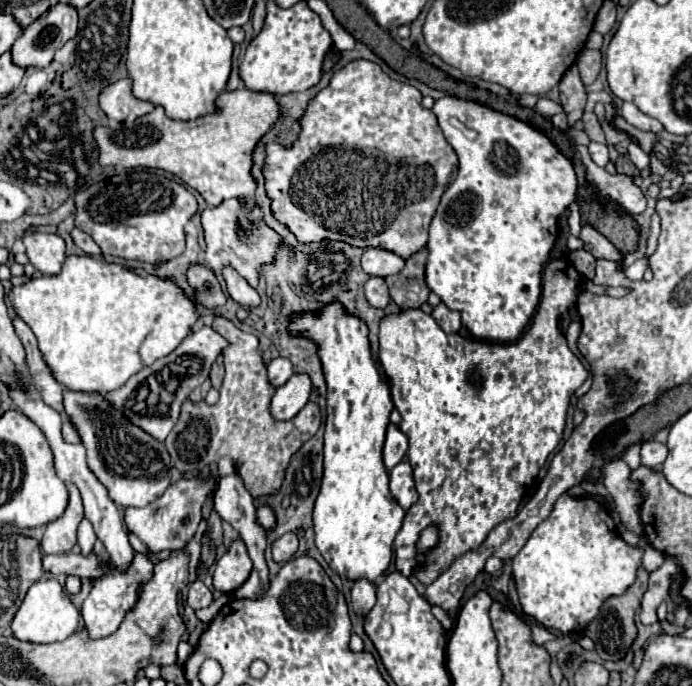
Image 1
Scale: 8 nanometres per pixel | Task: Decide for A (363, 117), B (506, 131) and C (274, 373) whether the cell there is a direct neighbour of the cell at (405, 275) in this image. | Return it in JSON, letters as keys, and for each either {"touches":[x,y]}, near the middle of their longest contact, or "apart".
{"A":{"touches":[415,252]},"B":{"touches":[425,271]},"C":"apart"}

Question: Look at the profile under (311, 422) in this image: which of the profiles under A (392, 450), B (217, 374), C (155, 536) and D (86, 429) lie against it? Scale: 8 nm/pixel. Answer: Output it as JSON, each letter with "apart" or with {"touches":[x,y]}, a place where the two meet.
{"A":"apart","B":{"touches":[224,371]},"C":{"touches":[189,475]},"D":{"touches":[169,455]}}

